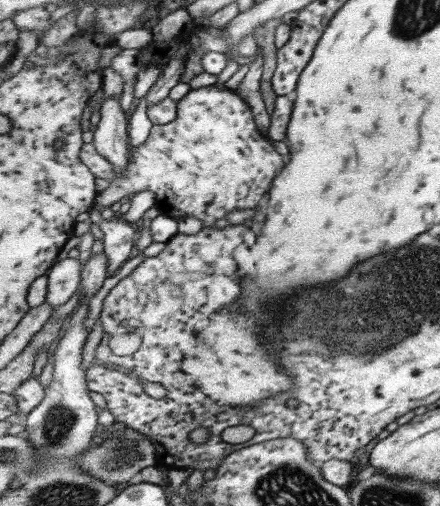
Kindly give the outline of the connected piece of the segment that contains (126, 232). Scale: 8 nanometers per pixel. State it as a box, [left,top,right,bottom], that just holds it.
[100,214,136,277]

